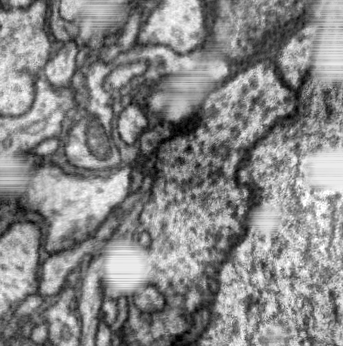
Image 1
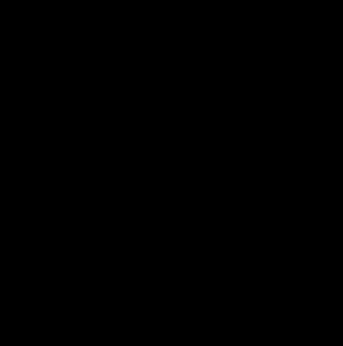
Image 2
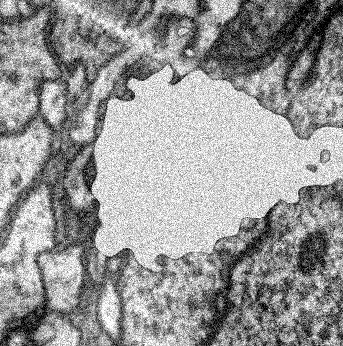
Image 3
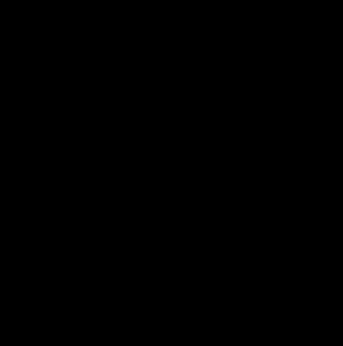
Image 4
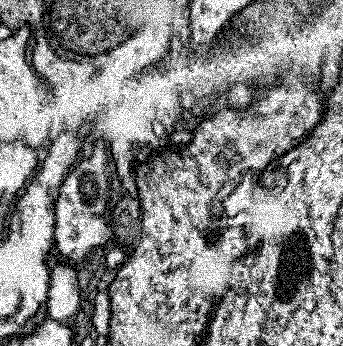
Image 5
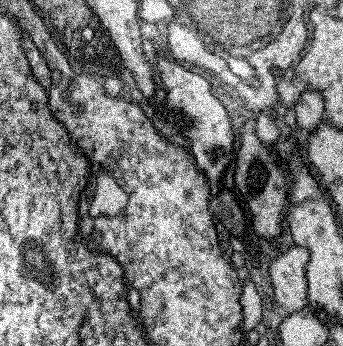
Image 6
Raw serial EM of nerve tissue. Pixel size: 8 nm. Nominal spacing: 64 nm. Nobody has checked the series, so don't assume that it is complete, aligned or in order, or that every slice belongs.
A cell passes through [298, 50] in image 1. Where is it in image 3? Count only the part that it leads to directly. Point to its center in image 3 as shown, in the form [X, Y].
[305, 61]

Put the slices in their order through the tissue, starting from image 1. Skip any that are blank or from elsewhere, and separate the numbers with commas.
1, 3, 6, 5

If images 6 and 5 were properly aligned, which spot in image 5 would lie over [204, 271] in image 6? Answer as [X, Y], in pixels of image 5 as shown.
[151, 270]

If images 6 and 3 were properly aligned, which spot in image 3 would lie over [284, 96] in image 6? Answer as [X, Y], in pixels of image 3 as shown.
[72, 104]

